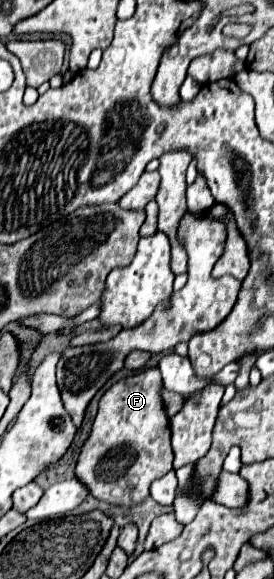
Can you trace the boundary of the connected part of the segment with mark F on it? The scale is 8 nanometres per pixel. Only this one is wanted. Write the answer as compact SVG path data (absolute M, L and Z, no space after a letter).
M158 368L140 370L104 392L92 432L80 450L76 478L102 502L132 506L148 496L150 484L172 470L170 422L160 398Z

